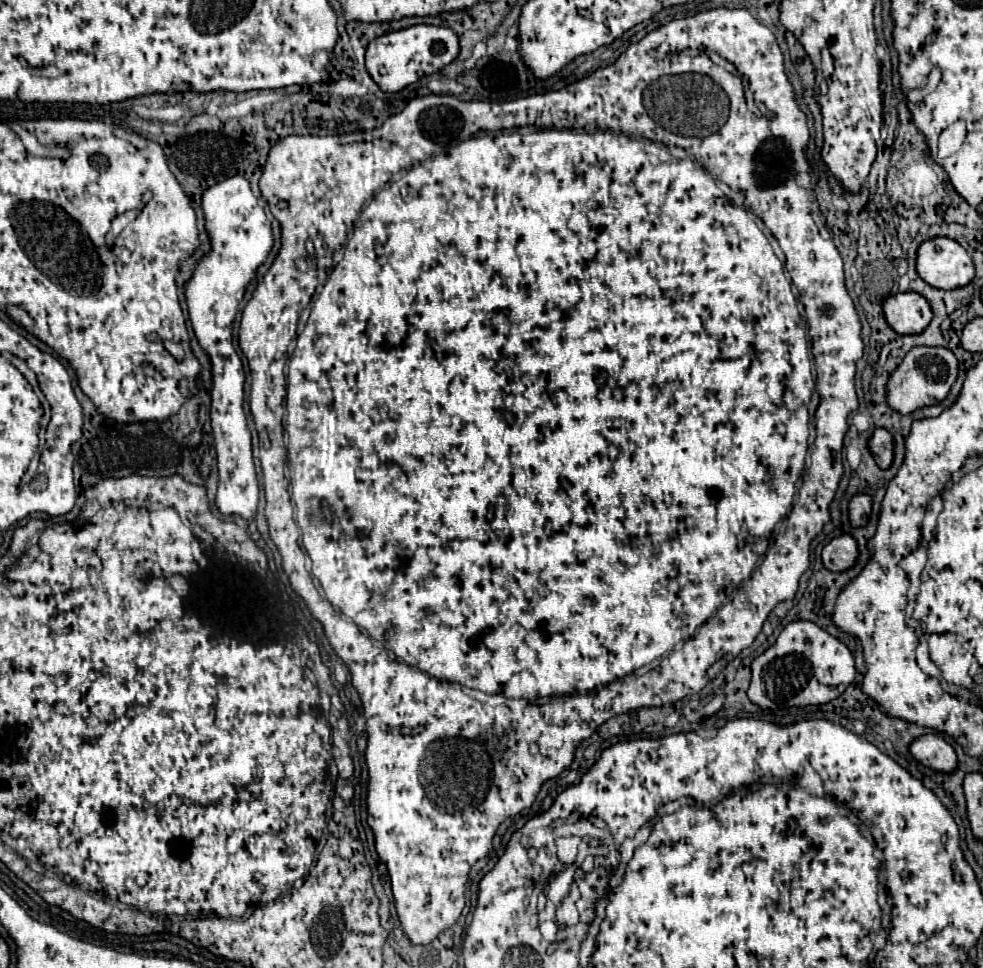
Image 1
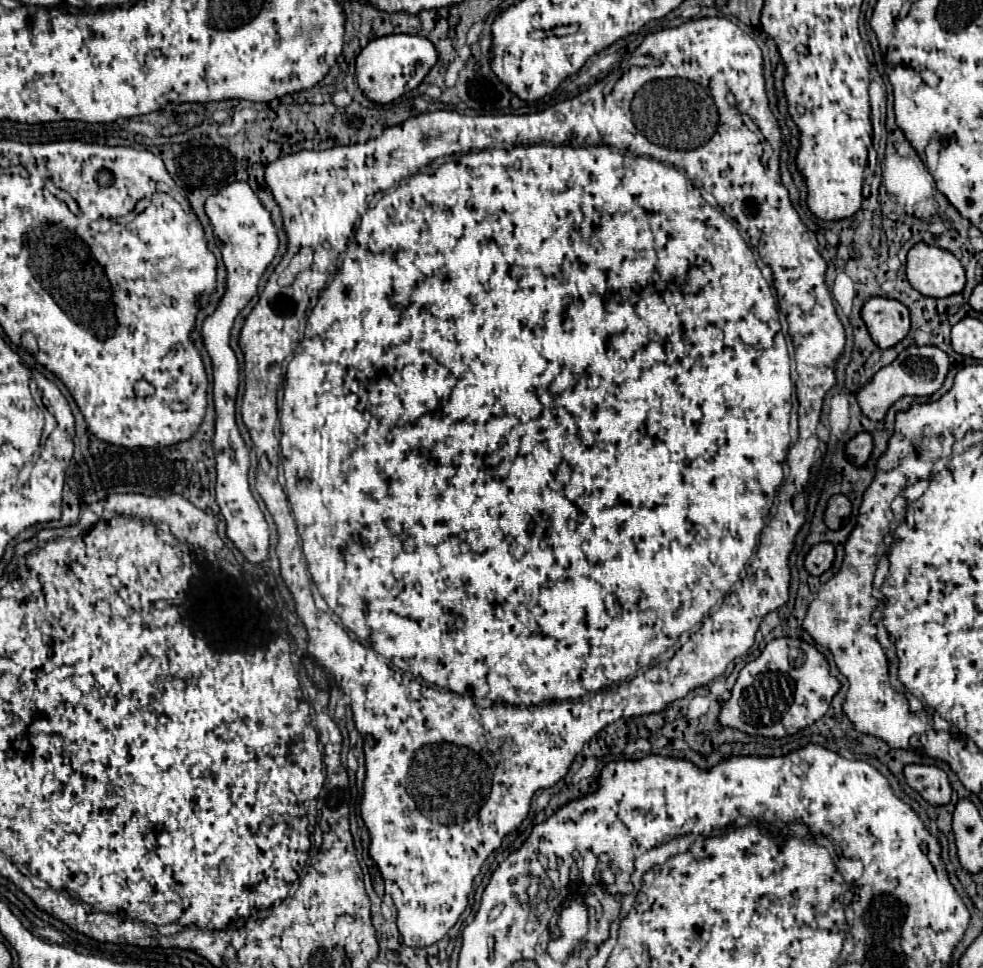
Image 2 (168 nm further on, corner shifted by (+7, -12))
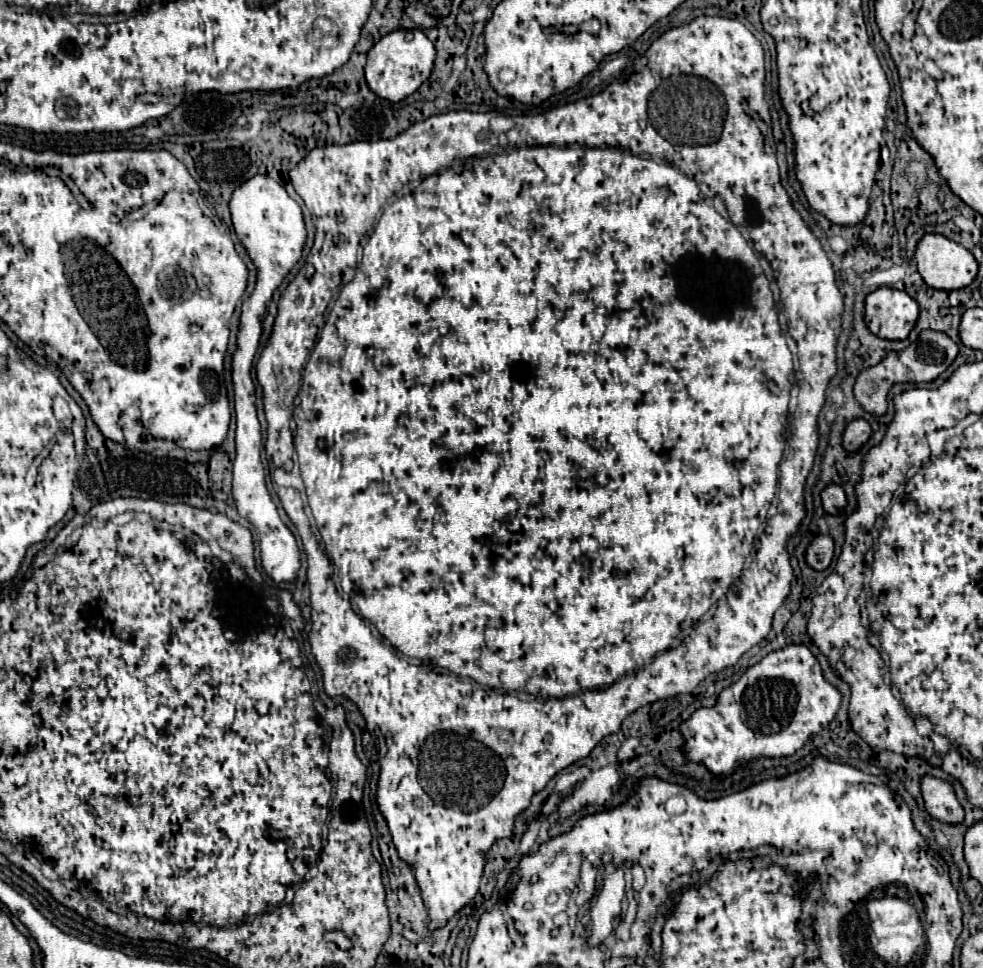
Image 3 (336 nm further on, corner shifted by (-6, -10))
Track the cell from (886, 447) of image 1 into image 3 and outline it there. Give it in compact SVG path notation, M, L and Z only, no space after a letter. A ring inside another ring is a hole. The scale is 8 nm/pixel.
M852 420L844 432L844 448L848 452L858 452L872 436L872 428L866 420Z

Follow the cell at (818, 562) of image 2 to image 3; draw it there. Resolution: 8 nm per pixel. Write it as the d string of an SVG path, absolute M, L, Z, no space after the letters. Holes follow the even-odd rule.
M824 534L814 538L814 542L808 546L806 562L814 570L826 570L830 566L832 558L834 558L834 540L830 536L824 536Z

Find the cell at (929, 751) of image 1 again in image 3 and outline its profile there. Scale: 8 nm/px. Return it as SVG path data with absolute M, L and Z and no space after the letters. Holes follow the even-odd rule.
M926 774L922 778L922 796L926 802L926 810L934 818L942 822L950 822L950 824L958 824L964 820L964 810L950 782Z

